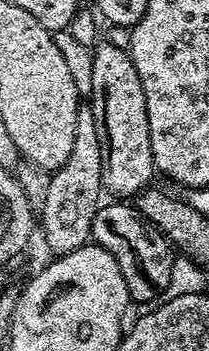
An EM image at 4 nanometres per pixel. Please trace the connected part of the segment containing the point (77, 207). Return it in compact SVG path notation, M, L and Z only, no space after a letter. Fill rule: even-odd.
M89 102L77 105L75 114L75 142L71 158L52 173L47 186L43 206L39 210L39 232L45 235L45 244L53 251L54 257L66 256L90 243L93 235L93 219L103 203L101 186L101 145L102 133L99 131L99 116L93 113Z

